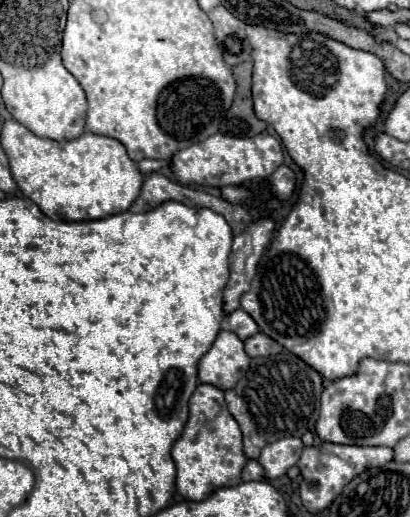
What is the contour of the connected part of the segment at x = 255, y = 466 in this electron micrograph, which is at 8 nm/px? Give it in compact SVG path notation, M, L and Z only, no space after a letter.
M251 459L243 469L243 481L261 481L261 479L265 479L265 471L259 465L259 461Z

